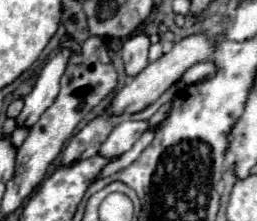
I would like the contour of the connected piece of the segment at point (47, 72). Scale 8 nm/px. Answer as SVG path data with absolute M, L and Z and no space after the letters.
M61 48L57 52L57 56L45 64L45 68L41 70L41 74L37 78L33 92L25 96L25 106L23 106L21 114L17 116L17 124L33 126L39 120L39 116L55 102L55 98L59 94L59 80L63 76L63 72L67 70L71 54L73 54L71 48Z

